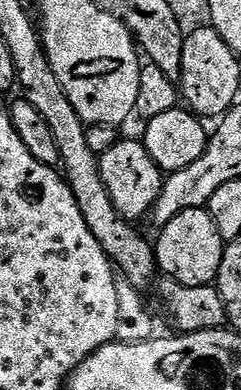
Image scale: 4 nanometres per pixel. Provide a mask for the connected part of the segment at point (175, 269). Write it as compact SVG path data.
M207 209L181 212L158 233L159 239L156 237L153 242L155 260L158 269L162 273L164 270L170 281L179 282L182 286L210 286L218 279L225 243Z

